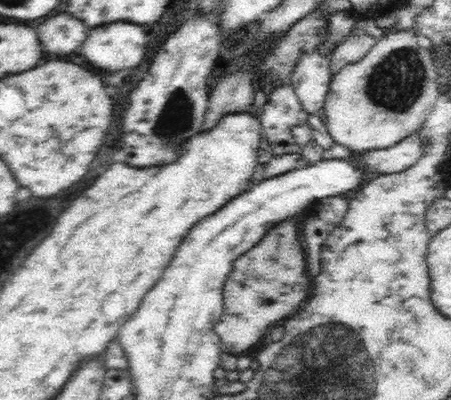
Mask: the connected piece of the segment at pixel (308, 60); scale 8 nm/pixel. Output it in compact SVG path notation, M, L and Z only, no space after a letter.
M320 46L300 54L287 84L293 85L297 97L307 114L318 113L324 105L329 92L331 79L330 55L323 55Z

